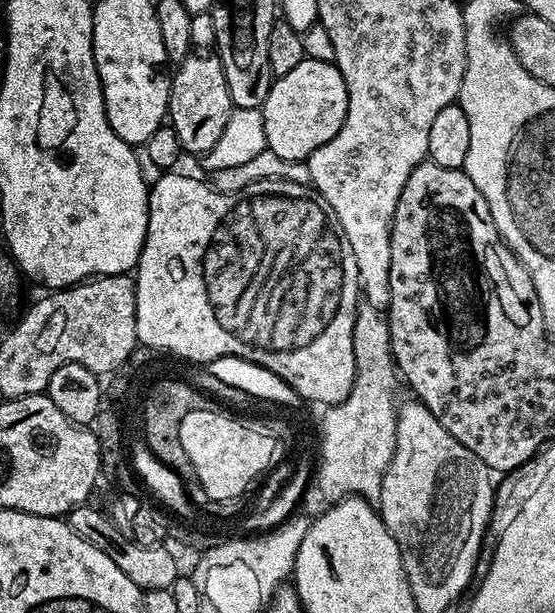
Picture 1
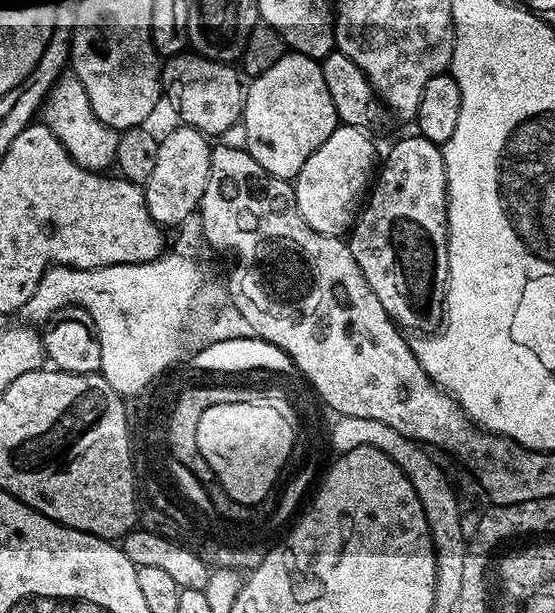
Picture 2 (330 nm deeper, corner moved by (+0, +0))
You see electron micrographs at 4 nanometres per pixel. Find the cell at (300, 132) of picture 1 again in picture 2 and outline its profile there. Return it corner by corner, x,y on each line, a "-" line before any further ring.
303,54
289,55
279,71
263,85
265,88
253,96
251,93
244,106
242,129
244,128
244,134
248,138
246,150
258,162
258,166
262,166
262,170
289,182
299,177
308,160
332,137
338,127
334,102
330,99
330,90
326,90
324,69
316,63
315,59

